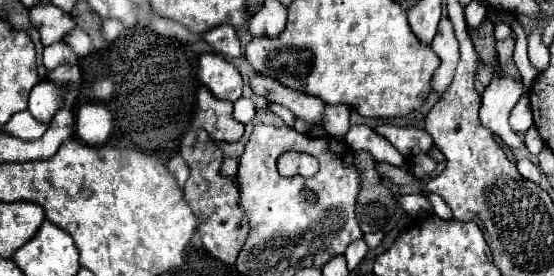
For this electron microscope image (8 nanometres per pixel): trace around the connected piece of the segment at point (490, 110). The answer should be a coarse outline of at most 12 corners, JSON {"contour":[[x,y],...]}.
{"contour":[[506,73],[492,77],[482,97],[482,125],[508,147],[522,139],[508,115],[524,93]]}

